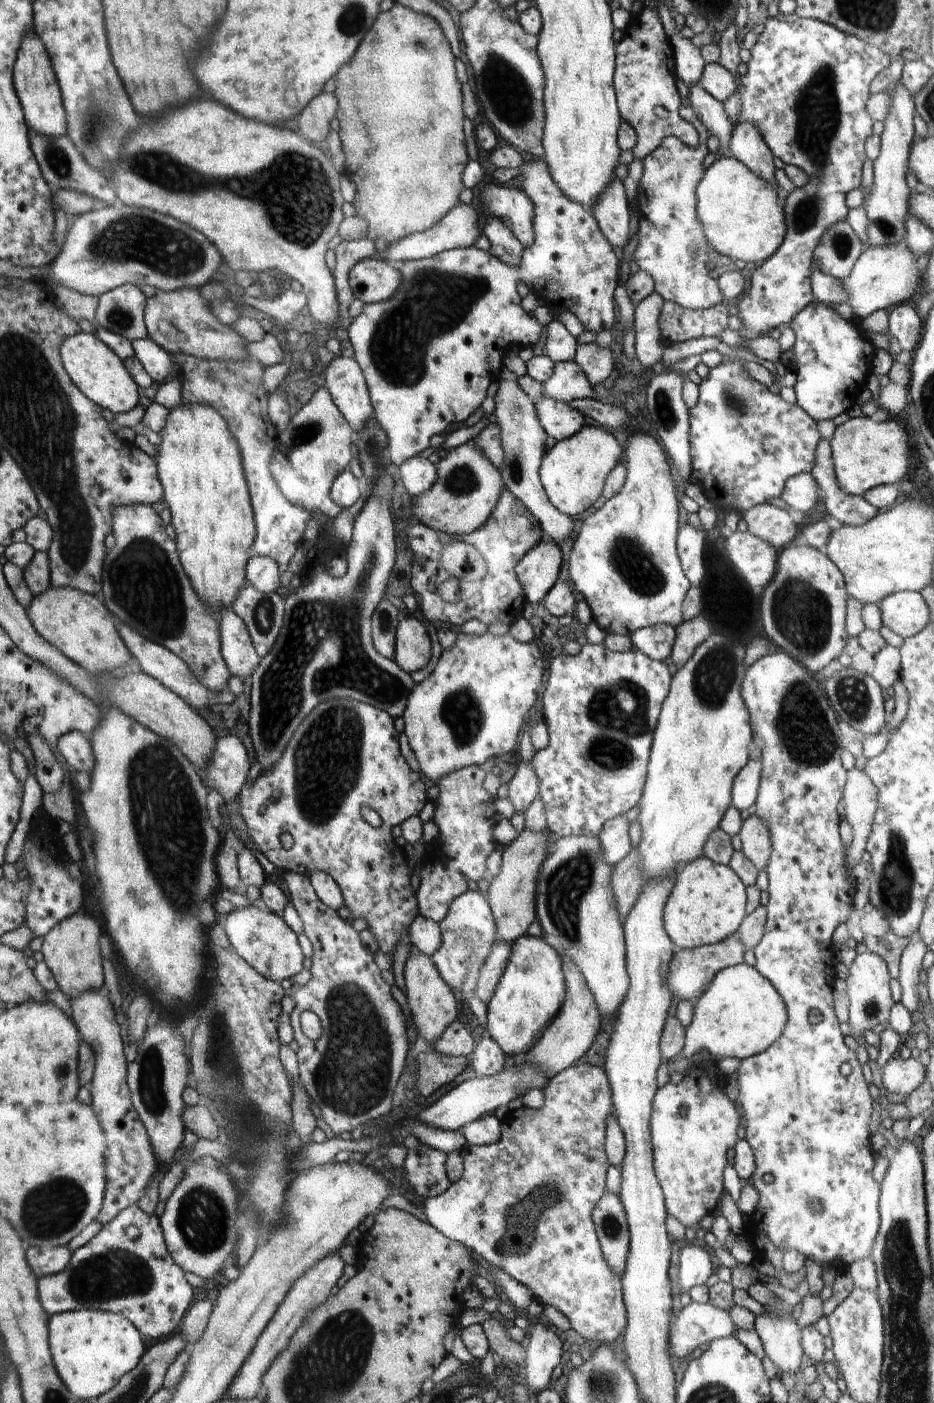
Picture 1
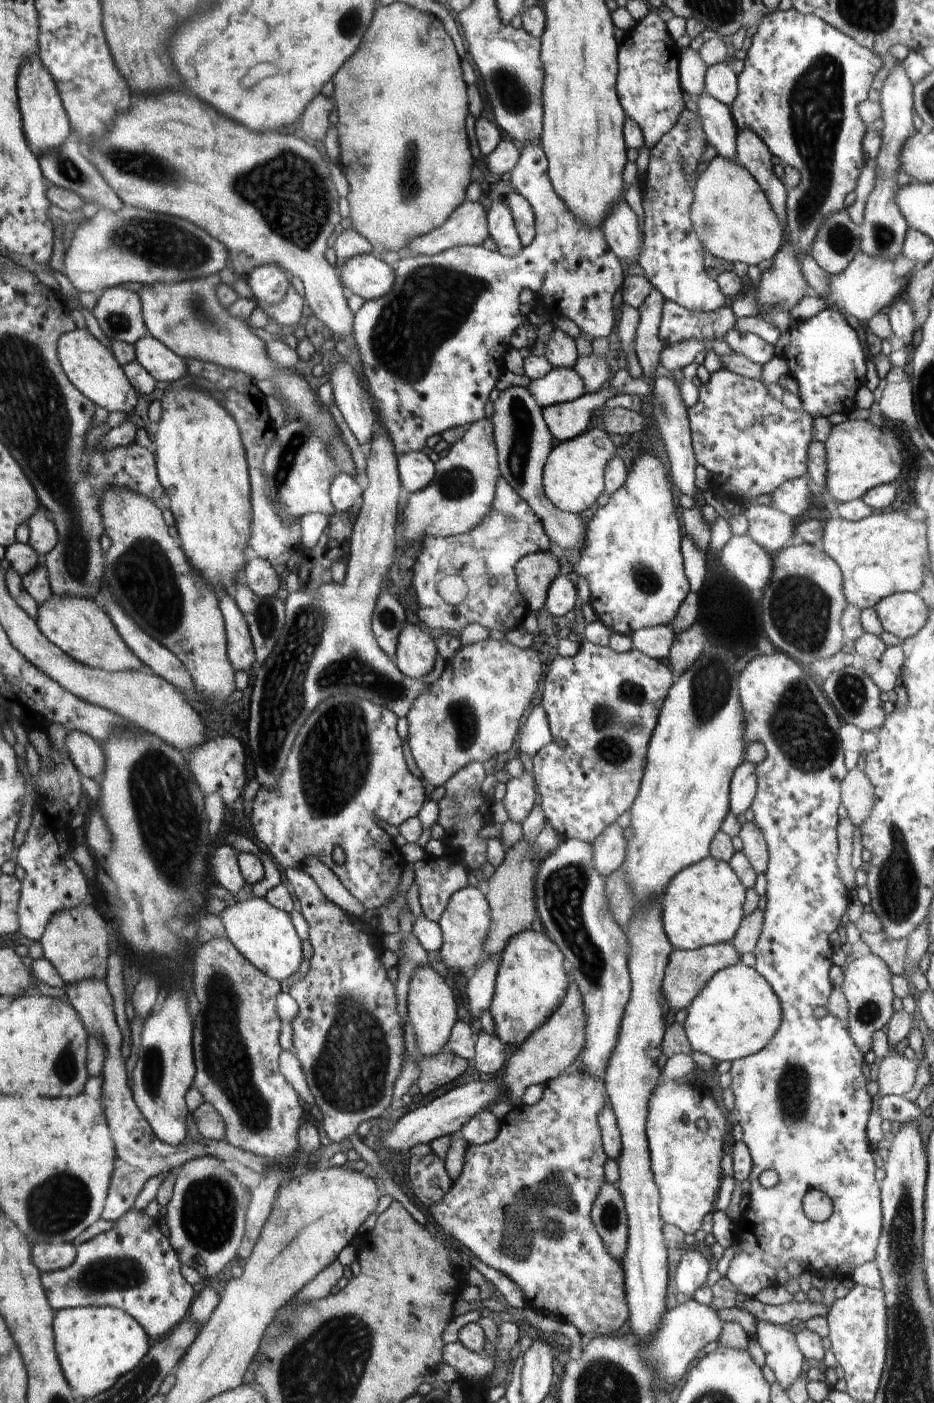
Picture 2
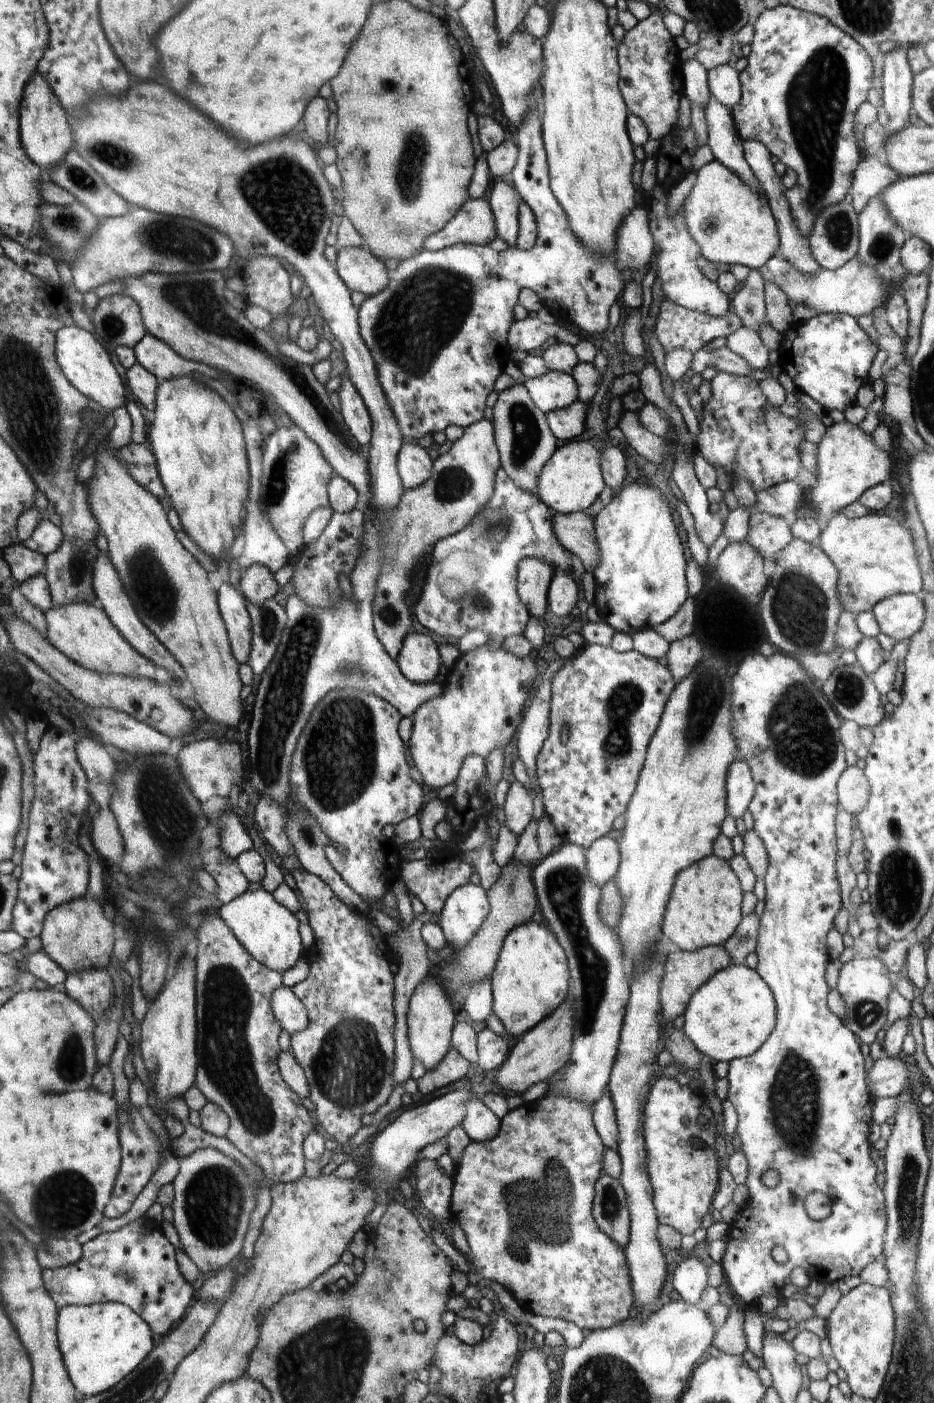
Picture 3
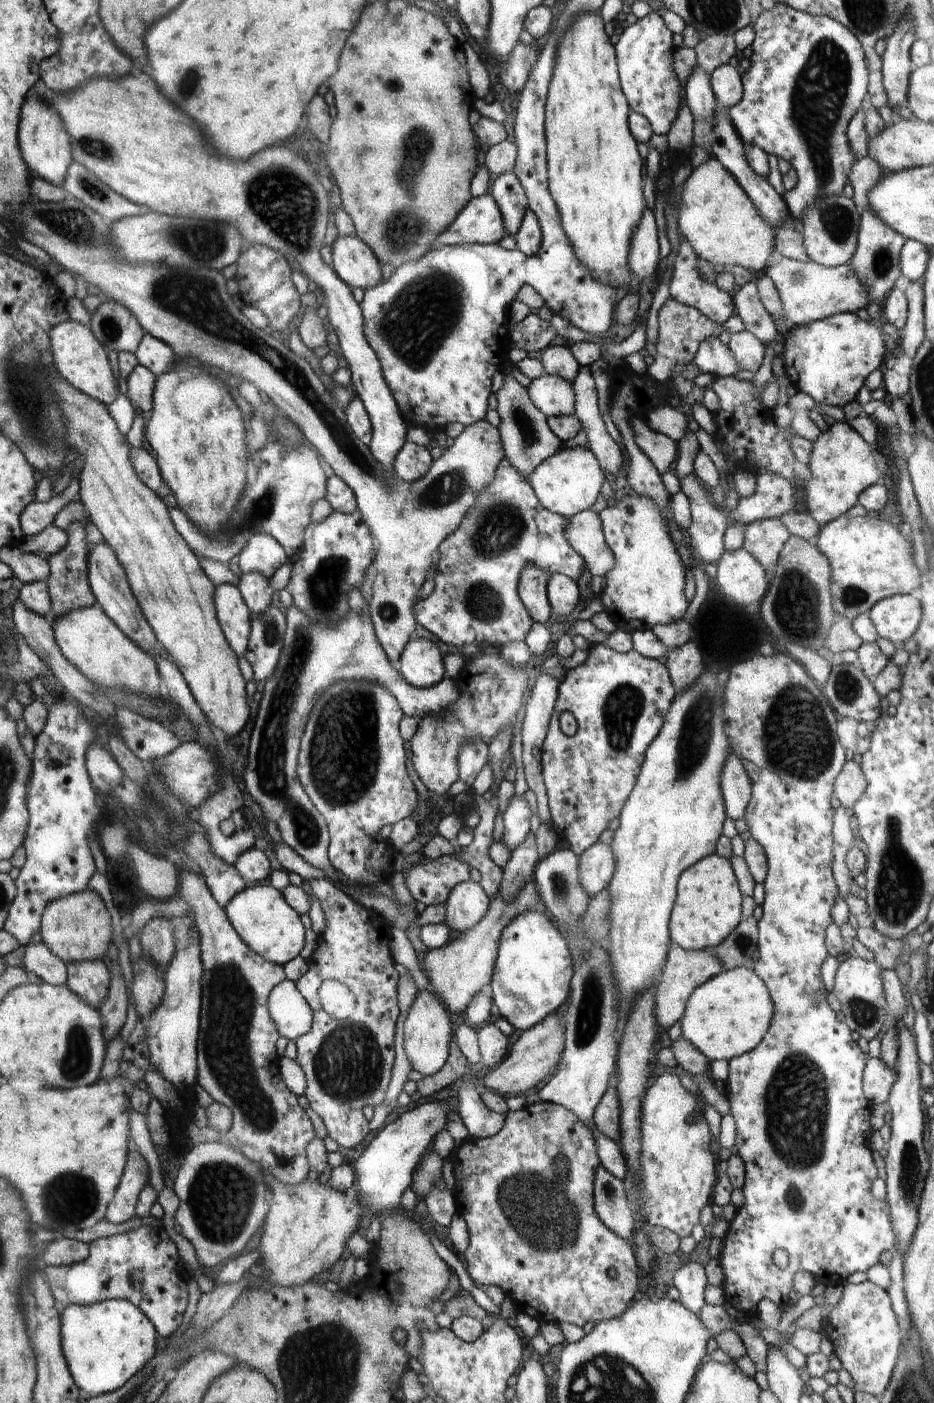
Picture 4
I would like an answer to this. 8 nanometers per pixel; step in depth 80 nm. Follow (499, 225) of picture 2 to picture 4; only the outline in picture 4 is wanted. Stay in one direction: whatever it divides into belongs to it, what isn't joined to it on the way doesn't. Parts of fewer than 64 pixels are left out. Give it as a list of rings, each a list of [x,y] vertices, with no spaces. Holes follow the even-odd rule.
[[[515,170],[501,174],[492,182],[491,195],[499,205],[500,212],[503,213],[504,226],[507,234],[514,237],[520,230],[523,216],[526,214],[529,204],[523,185],[520,184],[519,177]]]

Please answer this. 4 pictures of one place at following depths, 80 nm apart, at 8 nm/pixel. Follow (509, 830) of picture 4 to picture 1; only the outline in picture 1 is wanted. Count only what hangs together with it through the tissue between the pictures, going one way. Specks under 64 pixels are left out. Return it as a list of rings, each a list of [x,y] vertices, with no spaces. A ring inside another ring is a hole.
[[[521,759],[508,784],[508,798],[516,811],[525,812],[530,803],[539,796],[539,777],[532,761]]]

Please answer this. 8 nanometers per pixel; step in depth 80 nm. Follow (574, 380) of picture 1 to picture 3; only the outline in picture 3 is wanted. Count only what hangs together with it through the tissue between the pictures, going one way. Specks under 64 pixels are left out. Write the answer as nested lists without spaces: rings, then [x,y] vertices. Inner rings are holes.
[[[549,370],[542,376],[525,380],[523,384],[527,388],[530,398],[534,401],[534,404],[544,414],[554,409],[561,409],[566,405],[570,406],[572,401],[579,398],[579,388],[571,374]]]

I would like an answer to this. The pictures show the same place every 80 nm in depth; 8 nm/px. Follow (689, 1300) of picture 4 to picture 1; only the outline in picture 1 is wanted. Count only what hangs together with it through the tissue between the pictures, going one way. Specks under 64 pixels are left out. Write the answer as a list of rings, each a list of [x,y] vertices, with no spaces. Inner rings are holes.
[[[689,1242],[680,1251],[678,1282],[684,1291],[696,1285],[704,1285],[713,1272],[710,1256],[702,1247]]]

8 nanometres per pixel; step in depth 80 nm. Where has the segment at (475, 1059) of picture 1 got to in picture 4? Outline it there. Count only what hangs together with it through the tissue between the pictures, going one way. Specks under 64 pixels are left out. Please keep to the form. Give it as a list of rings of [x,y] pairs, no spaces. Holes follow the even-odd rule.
[[[494,1023],[486,1024],[479,1031],[478,1039],[481,1062],[490,1068],[499,1065],[509,1054],[509,1038]]]

